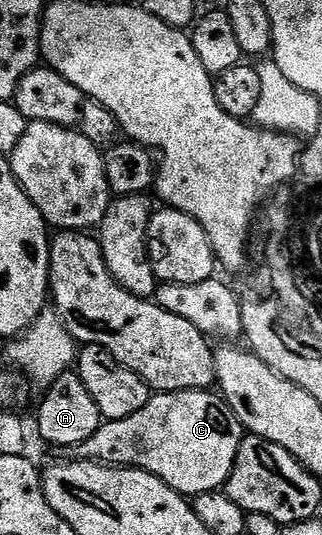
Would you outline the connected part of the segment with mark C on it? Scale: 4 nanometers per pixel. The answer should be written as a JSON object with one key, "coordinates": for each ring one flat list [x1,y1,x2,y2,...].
{"coordinates":[[194,389,155,393,137,415,104,421,85,443,74,446,73,453,80,461,143,469,157,475,173,491,194,499,199,493,213,493,226,486,244,436,243,424,218,392]]}

